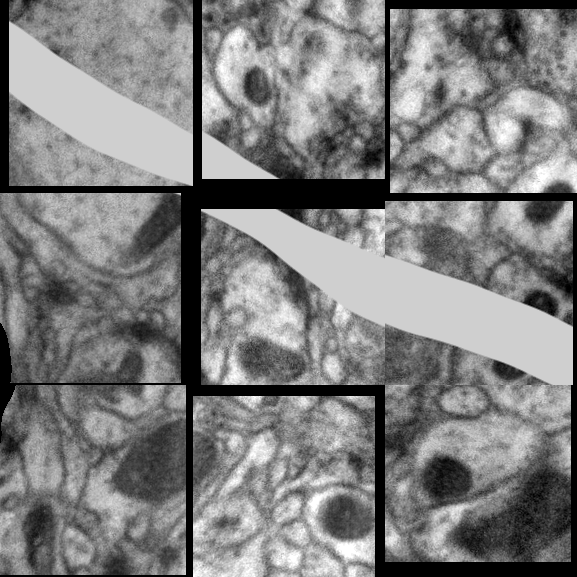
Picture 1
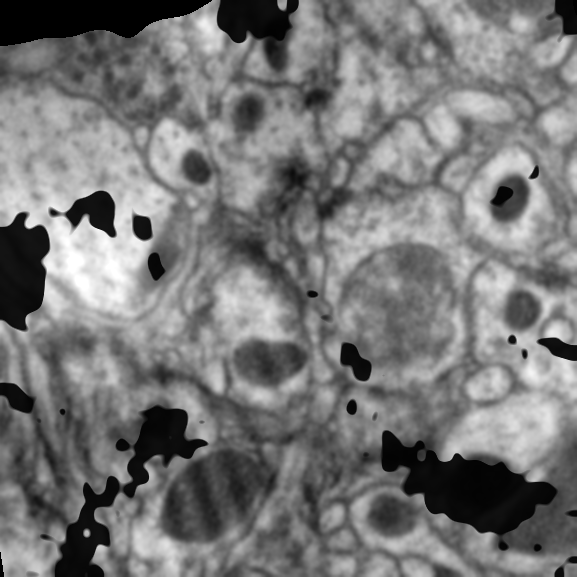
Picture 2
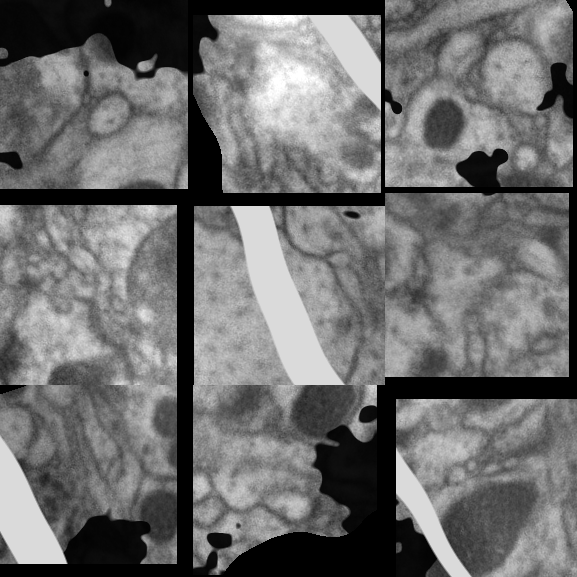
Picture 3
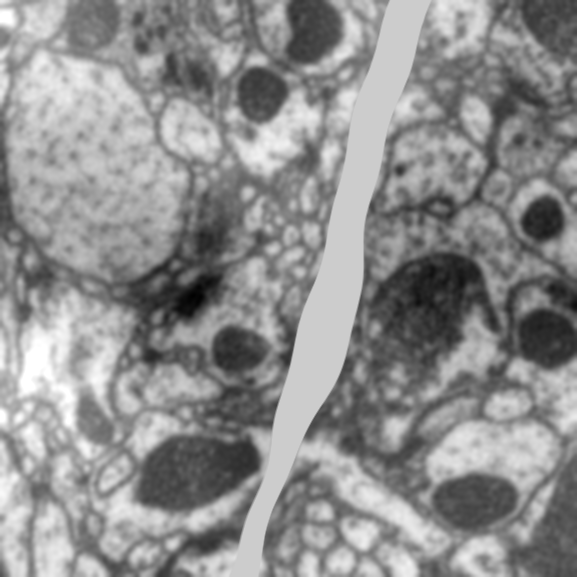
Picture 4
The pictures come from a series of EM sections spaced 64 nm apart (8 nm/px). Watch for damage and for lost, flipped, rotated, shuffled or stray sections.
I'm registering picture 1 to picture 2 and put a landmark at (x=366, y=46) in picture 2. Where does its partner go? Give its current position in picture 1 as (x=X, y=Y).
(x=440, y=33)

